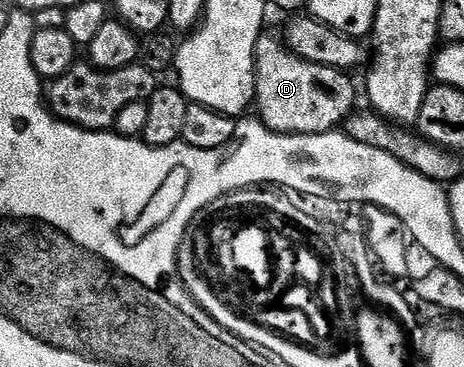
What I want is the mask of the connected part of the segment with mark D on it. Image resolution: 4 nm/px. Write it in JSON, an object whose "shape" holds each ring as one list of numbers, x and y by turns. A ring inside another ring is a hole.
{"shape":[[262,33,257,42,257,93,255,96,255,111,259,116,262,123,271,131,278,131,280,135,326,135,328,131,336,131,348,120,349,116,354,114,357,103,357,91,353,88,353,83,348,79,344,70,336,67,324,67,318,63,312,63,307,61,303,57,299,57,293,51,289,50,288,46,284,42,281,43,275,36,269,35,269,33]]}

